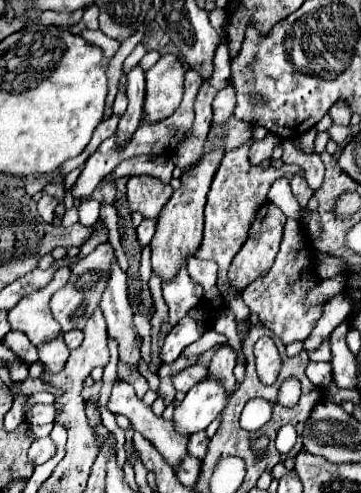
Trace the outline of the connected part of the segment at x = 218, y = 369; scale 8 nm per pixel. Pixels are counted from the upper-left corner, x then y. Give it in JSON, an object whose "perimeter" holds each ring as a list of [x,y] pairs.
{"perimeter":[[[221,344],[215,350],[215,356],[213,356],[211,366],[209,366],[209,372],[217,374],[217,378],[225,378],[225,390],[229,390],[229,394],[235,388],[233,368],[235,368],[235,350],[229,344]]]}

